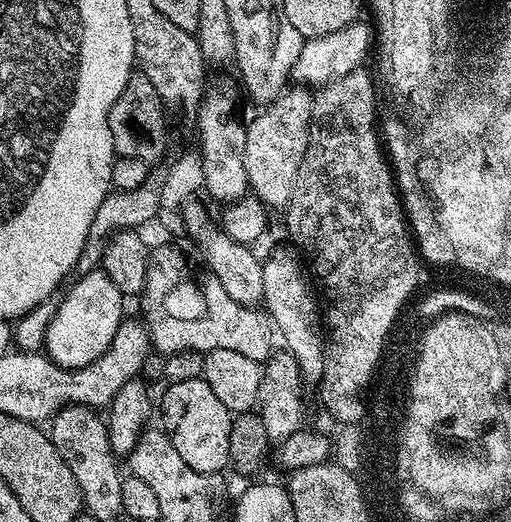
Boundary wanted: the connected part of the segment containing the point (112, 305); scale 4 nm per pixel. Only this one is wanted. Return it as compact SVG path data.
M101 268L81 274L77 279L79 281L67 291L66 298L58 301L56 315L52 323L48 323L44 346L46 356L65 369L82 369L88 363L100 359L104 351L108 351L124 320L123 295Z

